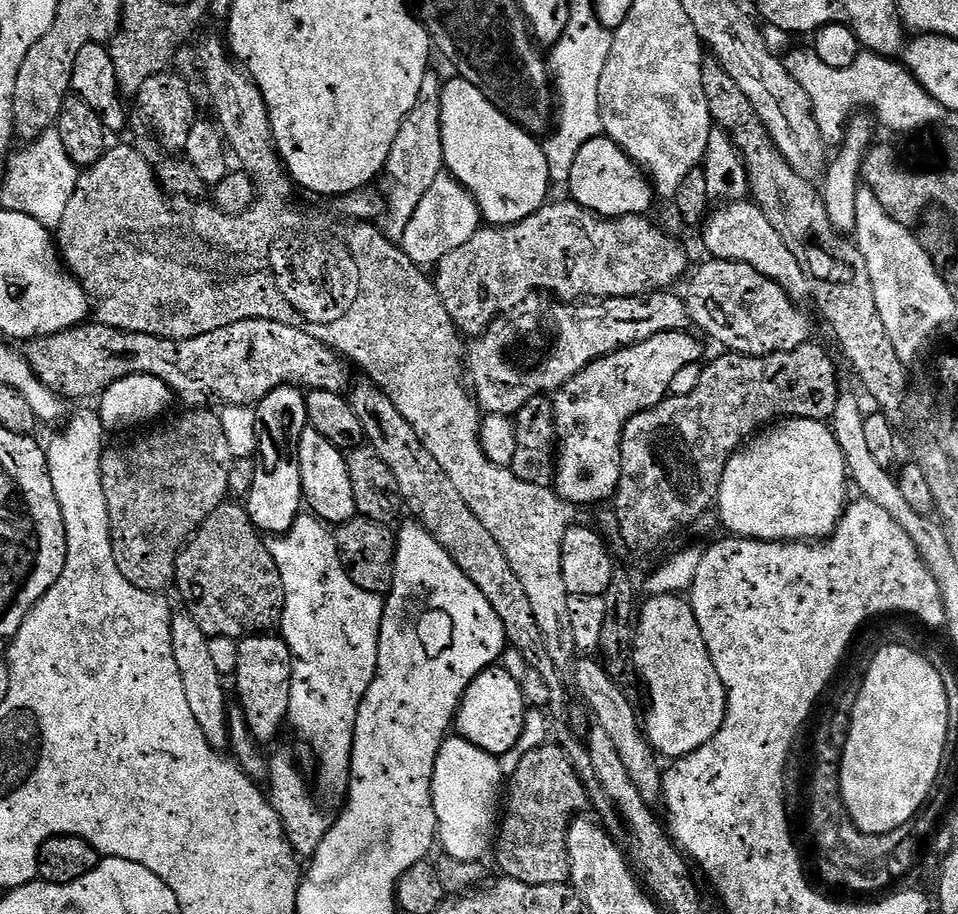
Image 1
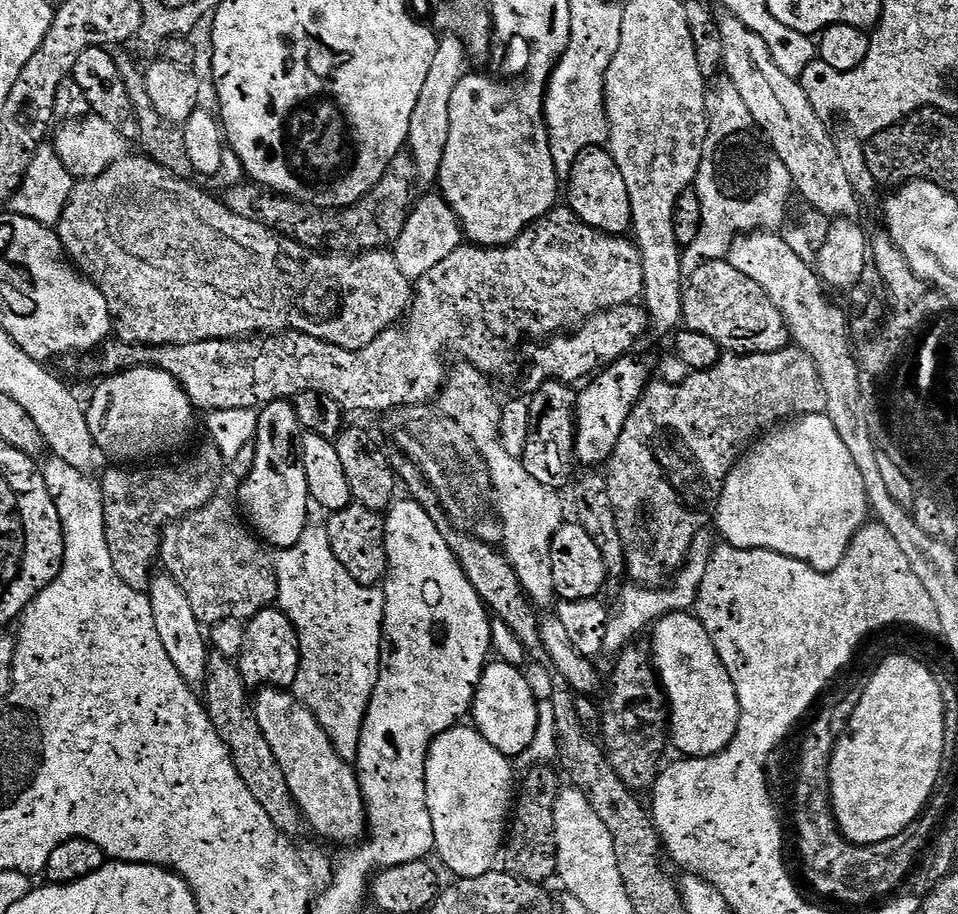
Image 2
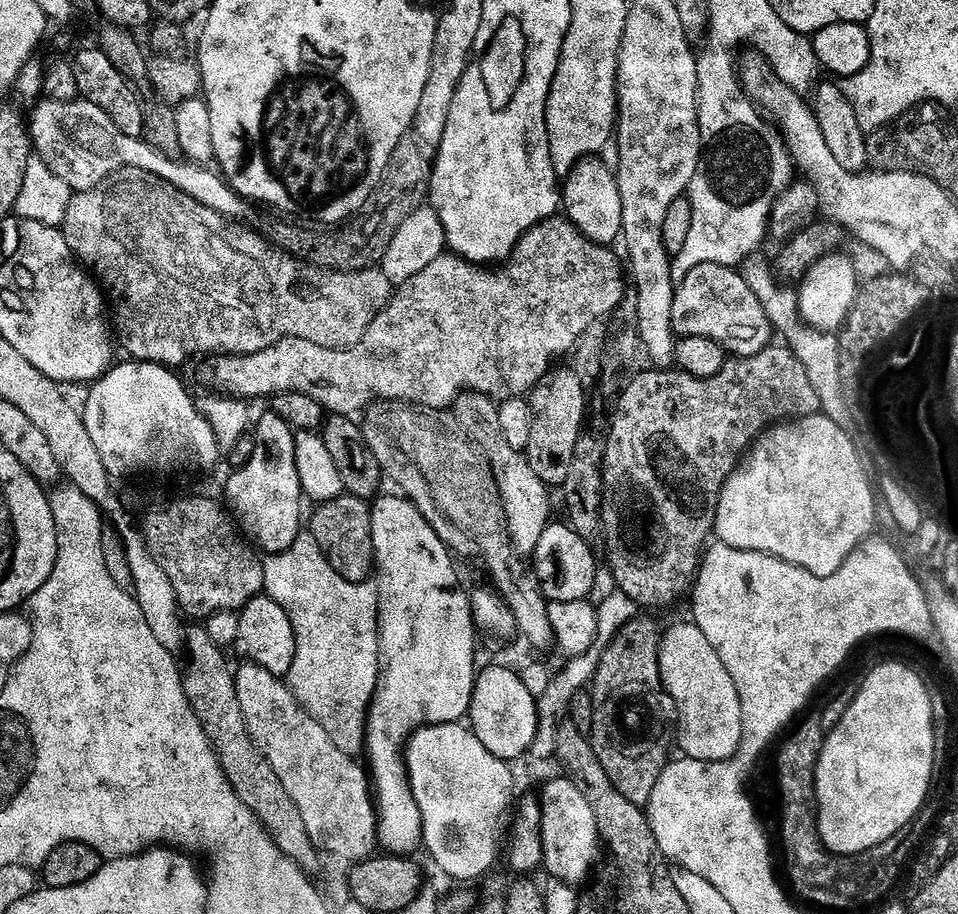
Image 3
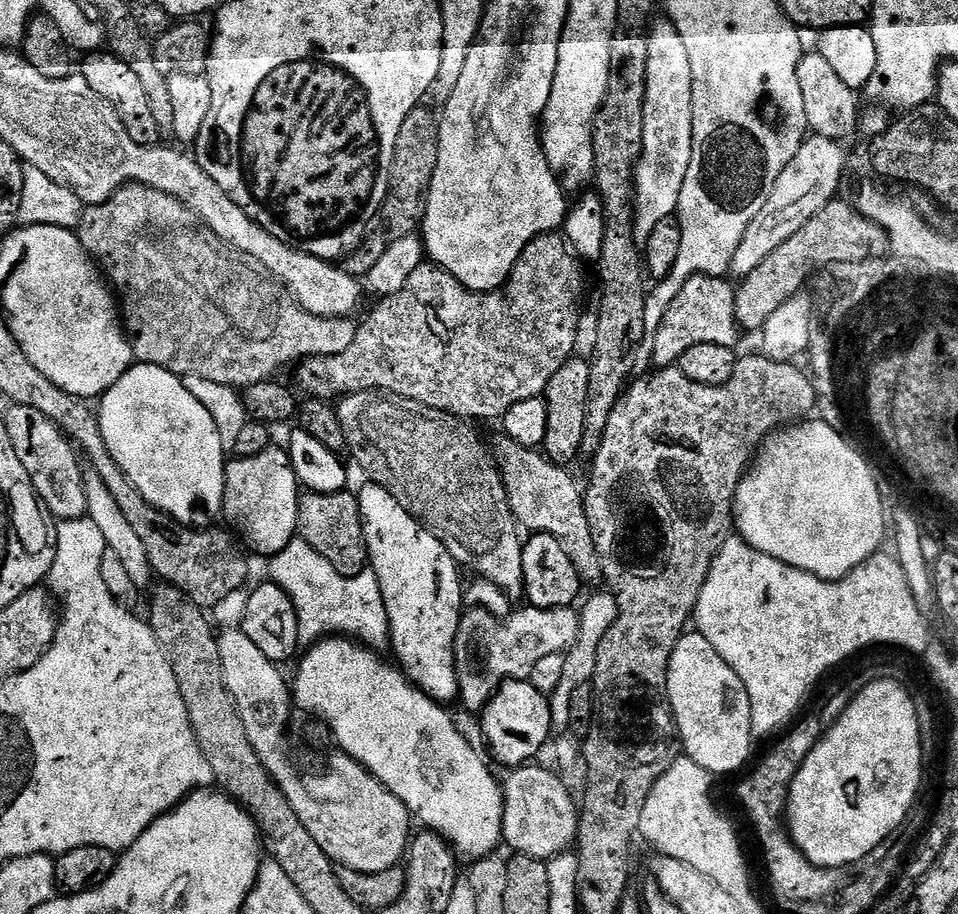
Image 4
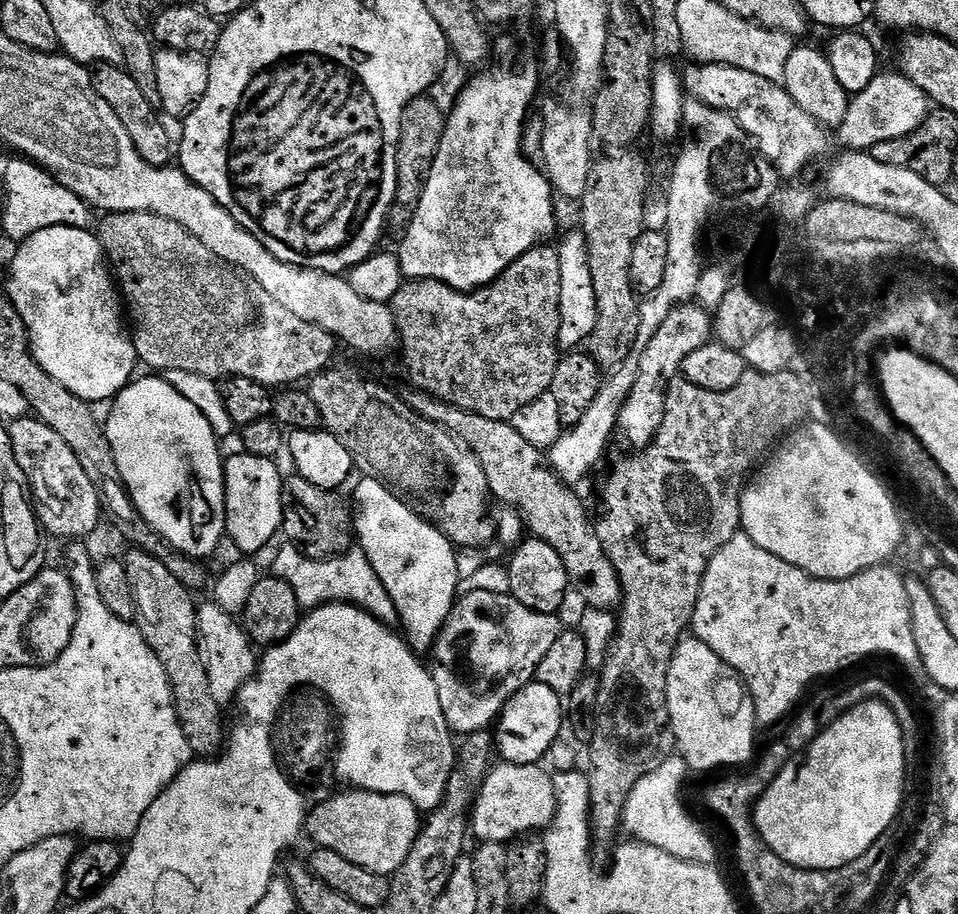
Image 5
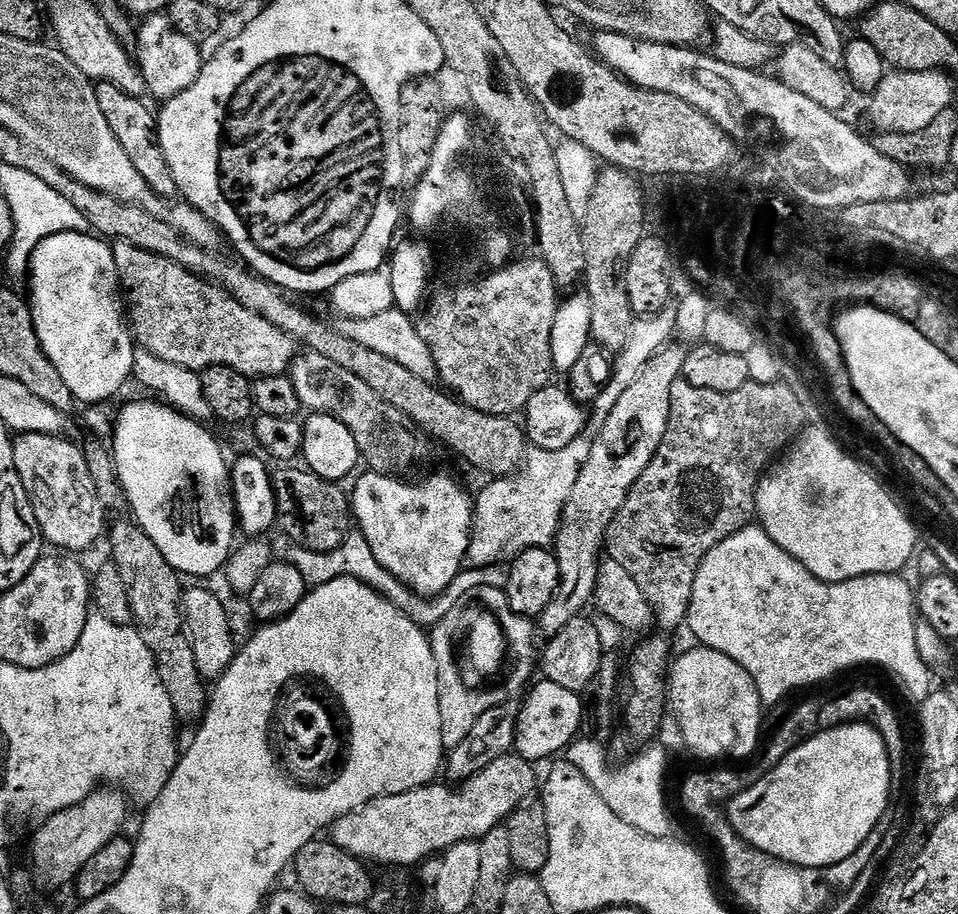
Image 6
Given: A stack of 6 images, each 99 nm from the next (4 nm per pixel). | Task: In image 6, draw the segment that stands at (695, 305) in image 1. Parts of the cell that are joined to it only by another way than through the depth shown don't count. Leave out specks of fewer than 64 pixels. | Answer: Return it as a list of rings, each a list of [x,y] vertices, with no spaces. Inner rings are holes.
[[[672,342],[654,358],[650,358],[650,362],[646,362],[642,374],[638,374],[638,378],[634,378],[634,383],[627,388],[626,394],[622,394],[622,398],[618,398],[618,406],[614,406],[614,410],[610,410],[606,422],[595,433],[586,464],[582,466],[578,480],[574,484],[574,490],[571,491],[570,498],[566,500],[561,512],[560,528],[557,530],[554,543],[560,585],[553,600],[538,617],[539,631],[543,635],[545,632],[545,637],[551,638],[558,635],[566,626],[570,626],[570,622],[575,616],[581,615],[585,611],[583,608],[587,604],[589,607],[593,603],[600,561],[606,548],[608,527],[614,522],[618,510],[622,510],[634,482],[638,482],[638,478],[642,478],[646,466],[650,466],[654,454],[658,454],[658,446],[662,446],[662,438],[666,438],[666,430],[670,422],[668,391],[670,386],[674,386],[676,380],[681,379],[685,355],[685,349],[680,349],[676,342]]]

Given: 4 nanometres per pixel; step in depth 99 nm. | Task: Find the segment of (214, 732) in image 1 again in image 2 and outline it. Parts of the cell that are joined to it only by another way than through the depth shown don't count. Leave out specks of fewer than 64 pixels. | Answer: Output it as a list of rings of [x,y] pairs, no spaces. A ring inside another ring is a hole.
[[[167,574],[153,575],[152,584],[146,593],[150,602],[150,610],[154,614],[154,626],[158,630],[158,638],[162,638],[162,646],[166,646],[166,654],[170,654],[170,662],[178,669],[181,678],[191,686],[203,685],[208,678],[208,658],[210,655],[209,637],[205,625],[194,618],[194,610],[182,594],[182,586],[174,582]]]

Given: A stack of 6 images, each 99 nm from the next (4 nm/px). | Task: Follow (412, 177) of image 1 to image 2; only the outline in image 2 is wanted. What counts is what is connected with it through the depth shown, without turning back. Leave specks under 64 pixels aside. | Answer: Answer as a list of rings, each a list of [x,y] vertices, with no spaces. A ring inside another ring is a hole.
[[[444,36],[436,45],[434,59],[430,62],[430,71],[426,74],[425,85],[418,96],[418,104],[410,118],[410,134],[407,147],[416,164],[417,183],[435,185],[439,181],[442,155],[445,153],[450,134],[450,101],[458,82],[467,75],[468,59],[461,40],[456,36]]]

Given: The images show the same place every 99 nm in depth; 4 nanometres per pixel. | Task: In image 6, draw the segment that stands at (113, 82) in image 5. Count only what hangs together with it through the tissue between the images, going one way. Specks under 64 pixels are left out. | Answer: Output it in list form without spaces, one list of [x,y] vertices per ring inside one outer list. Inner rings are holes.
[[[105,80],[99,81],[95,89],[98,106],[102,114],[106,114],[106,122],[110,122],[110,128],[114,130],[114,136],[118,138],[118,142],[122,142],[122,148],[126,150],[126,154],[130,154],[130,162],[134,162],[138,174],[142,174],[142,178],[146,178],[149,186],[160,196],[175,197],[178,189],[174,182],[174,174],[170,174],[170,162],[166,162],[166,154],[162,154],[157,113],[151,112],[143,104],[145,101],[141,97],[131,96],[126,90]]]

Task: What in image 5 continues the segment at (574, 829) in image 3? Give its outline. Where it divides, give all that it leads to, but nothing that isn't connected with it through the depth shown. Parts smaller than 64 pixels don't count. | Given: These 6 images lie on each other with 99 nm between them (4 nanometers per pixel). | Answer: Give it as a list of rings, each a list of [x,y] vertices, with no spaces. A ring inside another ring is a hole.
[[[497,763],[484,777],[470,808],[471,835],[476,835],[480,842],[507,845],[525,834],[538,833],[539,828],[547,829],[556,816],[552,778],[553,773],[540,764]]]

